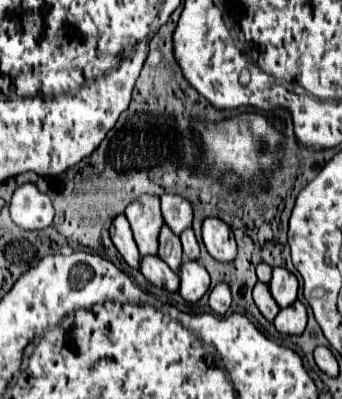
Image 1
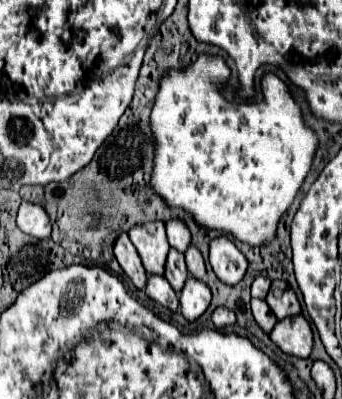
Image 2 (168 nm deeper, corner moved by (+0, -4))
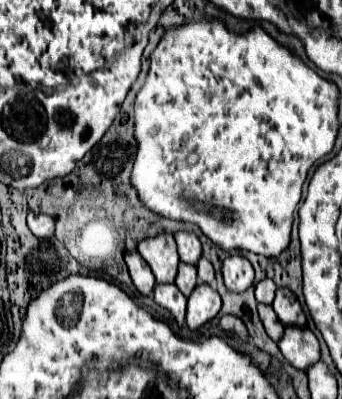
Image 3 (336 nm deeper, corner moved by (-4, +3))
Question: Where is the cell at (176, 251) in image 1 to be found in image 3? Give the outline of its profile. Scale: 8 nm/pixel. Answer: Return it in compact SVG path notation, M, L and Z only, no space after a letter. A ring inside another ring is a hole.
M180 261L180 269L178 269L178 275L176 275L176 281L178 289L188 297L192 293L192 289L198 285L198 275L196 275L196 267L192 265L184 265L184 261Z

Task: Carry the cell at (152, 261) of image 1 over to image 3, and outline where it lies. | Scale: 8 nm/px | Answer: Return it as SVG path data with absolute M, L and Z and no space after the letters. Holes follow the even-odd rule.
M174 283L168 285L158 285L154 287L154 299L158 305L162 305L164 309L168 309L174 317L176 323L182 327L184 325L184 317L186 317L186 297L180 293L180 289L176 289Z

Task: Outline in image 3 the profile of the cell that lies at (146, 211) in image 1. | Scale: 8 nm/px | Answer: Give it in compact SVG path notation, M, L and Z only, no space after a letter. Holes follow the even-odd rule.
M158 233L156 237L144 239L138 243L138 251L144 261L150 265L158 283L172 283L178 269L176 241L172 233Z

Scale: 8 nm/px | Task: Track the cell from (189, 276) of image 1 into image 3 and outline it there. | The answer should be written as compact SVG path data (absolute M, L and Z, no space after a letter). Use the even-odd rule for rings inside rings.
M196 285L196 289L192 291L192 295L188 297L188 313L186 313L186 323L188 327L194 331L198 327L202 327L206 321L214 319L216 313L220 311L220 295L216 289L212 289L210 285Z

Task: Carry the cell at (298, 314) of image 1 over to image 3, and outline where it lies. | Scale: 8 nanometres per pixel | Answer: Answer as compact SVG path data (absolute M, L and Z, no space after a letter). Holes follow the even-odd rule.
M288 325L278 341L278 347L296 369L308 369L320 359L320 343L308 327Z

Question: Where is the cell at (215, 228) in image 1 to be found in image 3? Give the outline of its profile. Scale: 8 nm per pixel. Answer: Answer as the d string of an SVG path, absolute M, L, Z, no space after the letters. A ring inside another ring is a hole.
M242 255L226 257L222 263L222 275L224 275L226 287L234 293L246 291L254 281L254 269L252 269L250 261Z

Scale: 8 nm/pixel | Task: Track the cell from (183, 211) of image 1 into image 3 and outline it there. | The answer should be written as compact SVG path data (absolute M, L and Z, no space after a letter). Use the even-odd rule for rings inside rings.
M176 231L174 233L174 239L178 243L178 253L180 253L180 259L190 263L190 265L196 265L196 261L200 259L202 255L202 247L200 247L200 239L194 235L194 233L188 233L188 231Z

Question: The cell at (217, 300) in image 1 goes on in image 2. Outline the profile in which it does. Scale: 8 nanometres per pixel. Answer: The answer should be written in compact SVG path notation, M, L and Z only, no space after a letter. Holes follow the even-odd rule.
M218 308L218 310L214 310L214 314L212 314L212 322L214 322L216 328L226 328L226 326L232 326L232 324L236 322L236 316L234 316L234 312L228 310L228 308Z

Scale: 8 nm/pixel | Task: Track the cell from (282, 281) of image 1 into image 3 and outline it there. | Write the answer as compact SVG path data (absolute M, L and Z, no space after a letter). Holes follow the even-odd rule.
M280 287L276 291L272 307L274 307L278 319L284 325L306 325L306 315L304 315L304 311L302 311L296 295L290 289Z

